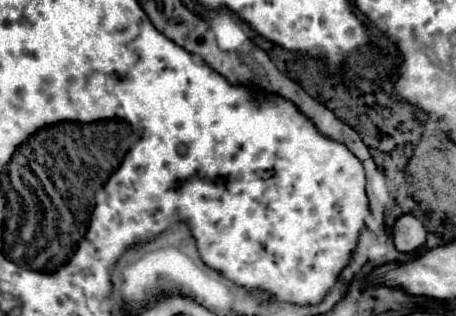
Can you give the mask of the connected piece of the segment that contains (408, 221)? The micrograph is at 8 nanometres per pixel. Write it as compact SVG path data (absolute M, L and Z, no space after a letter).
M404 213L394 223L392 237L394 237L396 249L408 253L408 251L414 251L416 247L420 247L426 241L426 229L424 229L422 221L416 215Z

